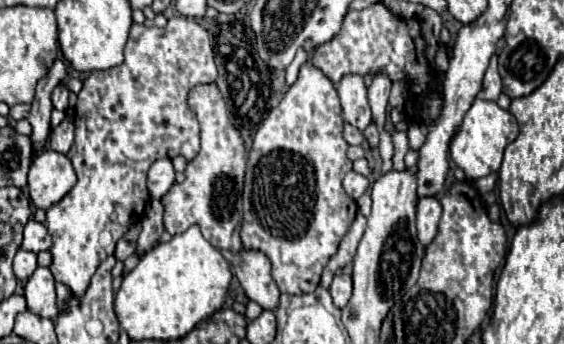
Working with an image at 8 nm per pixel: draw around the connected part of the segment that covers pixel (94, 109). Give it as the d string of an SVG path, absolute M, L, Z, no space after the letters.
M170 18L164 28L146 28L132 24L128 44L124 48L124 62L104 72L92 72L84 80L76 104L76 140L68 152L72 166L78 174L76 186L50 210L46 210L46 226L52 234L52 274L64 282L72 294L84 294L98 262L114 254L114 244L130 230L132 224L142 220L148 188L146 172L158 158L184 156L190 162L200 150L200 126L196 114L188 106L188 94L198 84L214 84L218 76L214 50L208 32L192 18Z

